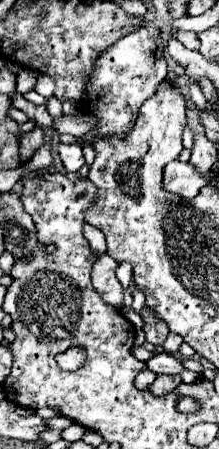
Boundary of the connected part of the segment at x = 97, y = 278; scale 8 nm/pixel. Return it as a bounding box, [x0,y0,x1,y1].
[92,255,122,307]

